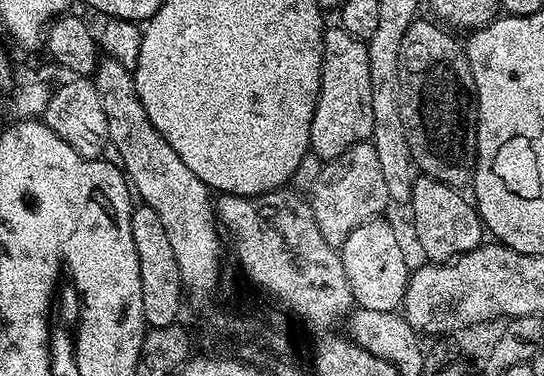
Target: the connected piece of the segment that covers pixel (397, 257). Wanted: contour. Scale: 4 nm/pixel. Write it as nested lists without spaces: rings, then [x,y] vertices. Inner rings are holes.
[[[377,217],[358,225],[344,246],[339,248],[342,261],[343,282],[348,282],[348,291],[357,308],[365,307],[375,311],[395,311],[403,304],[408,288],[410,266],[400,244],[400,235],[387,223],[387,218]]]

